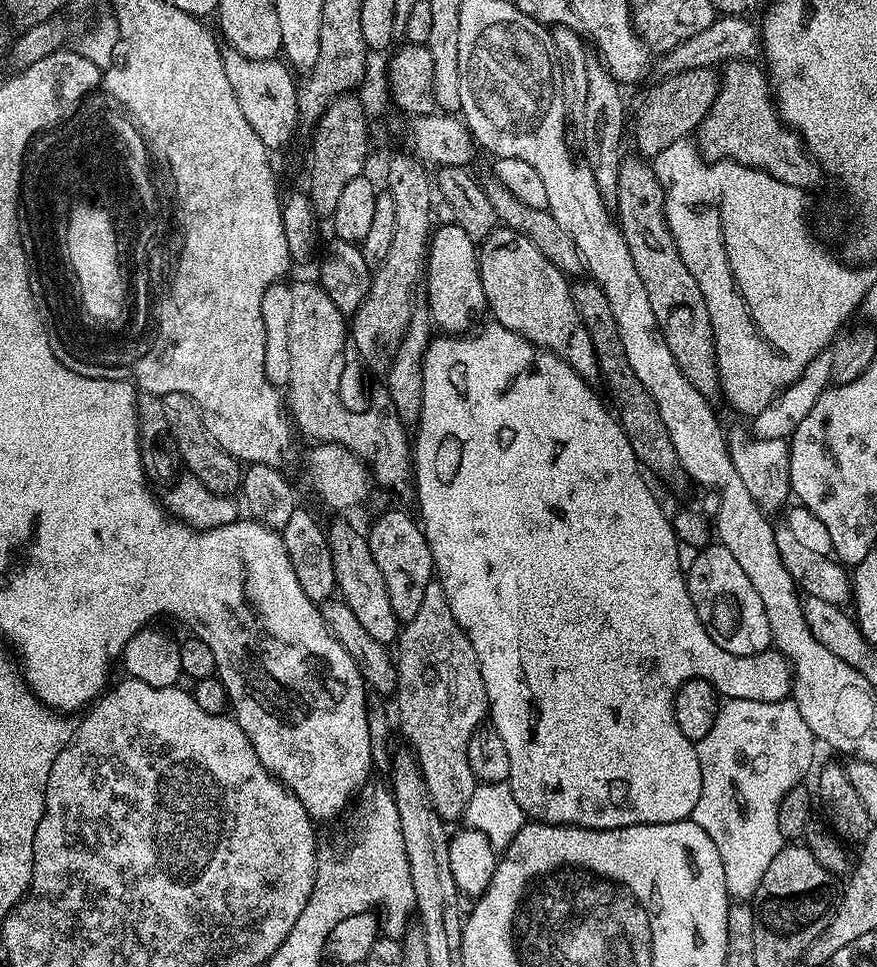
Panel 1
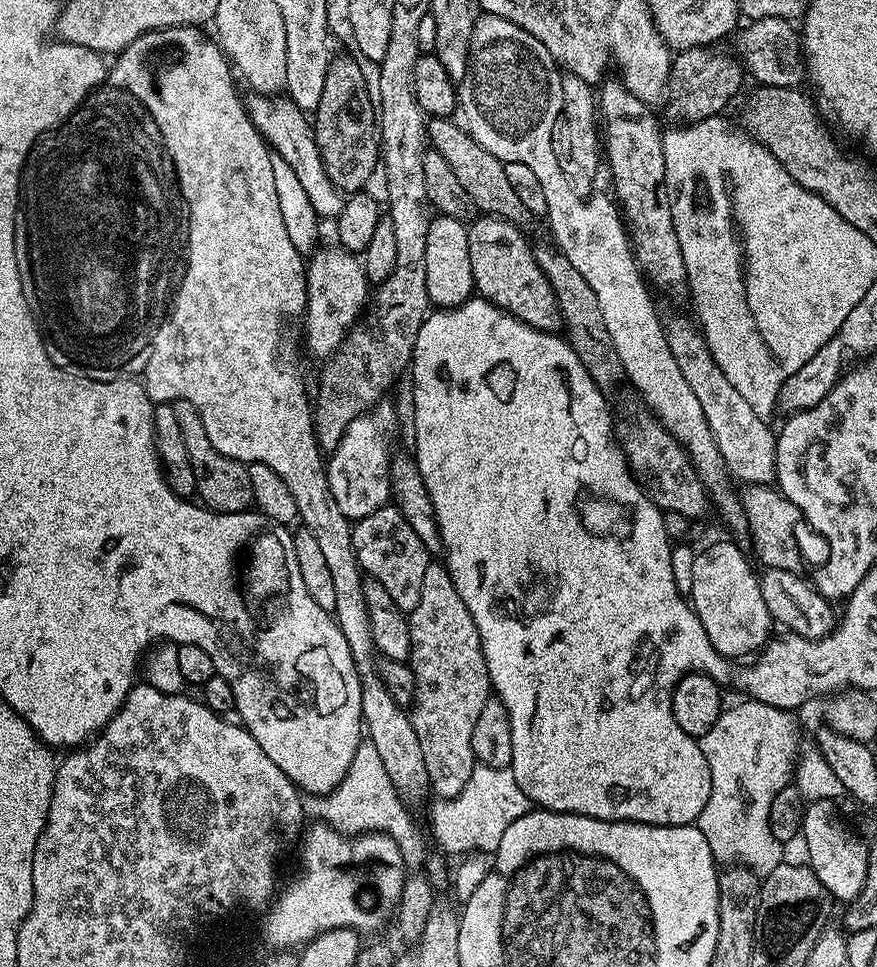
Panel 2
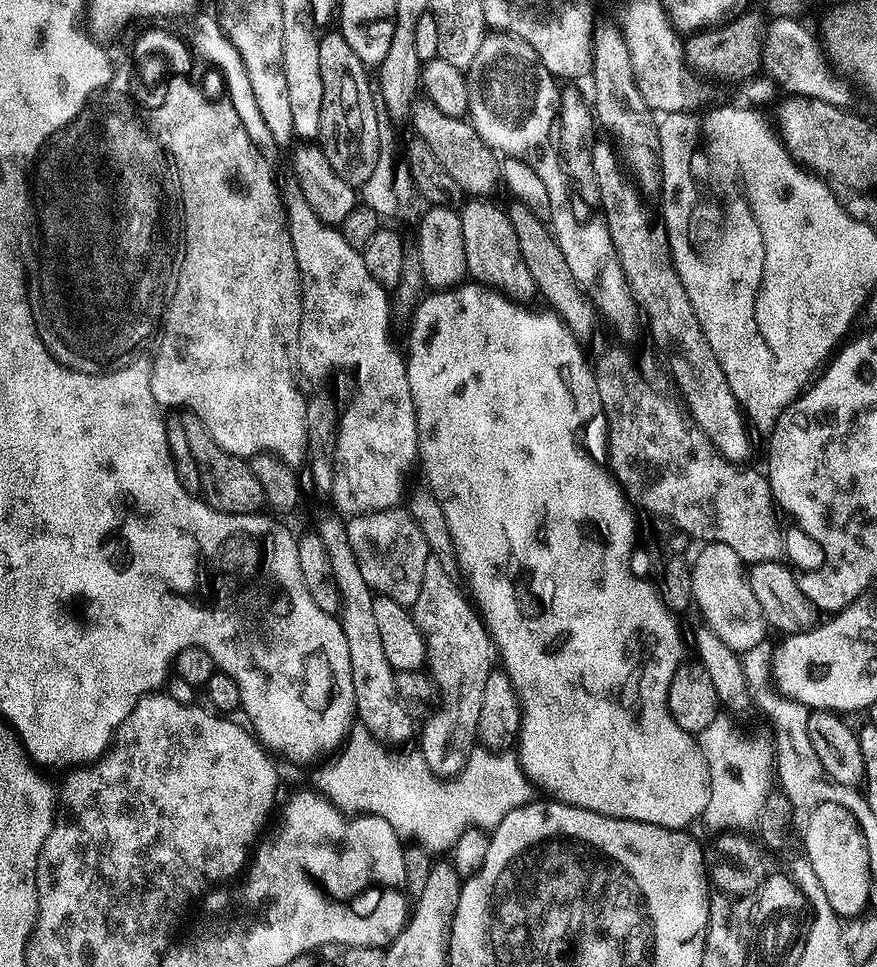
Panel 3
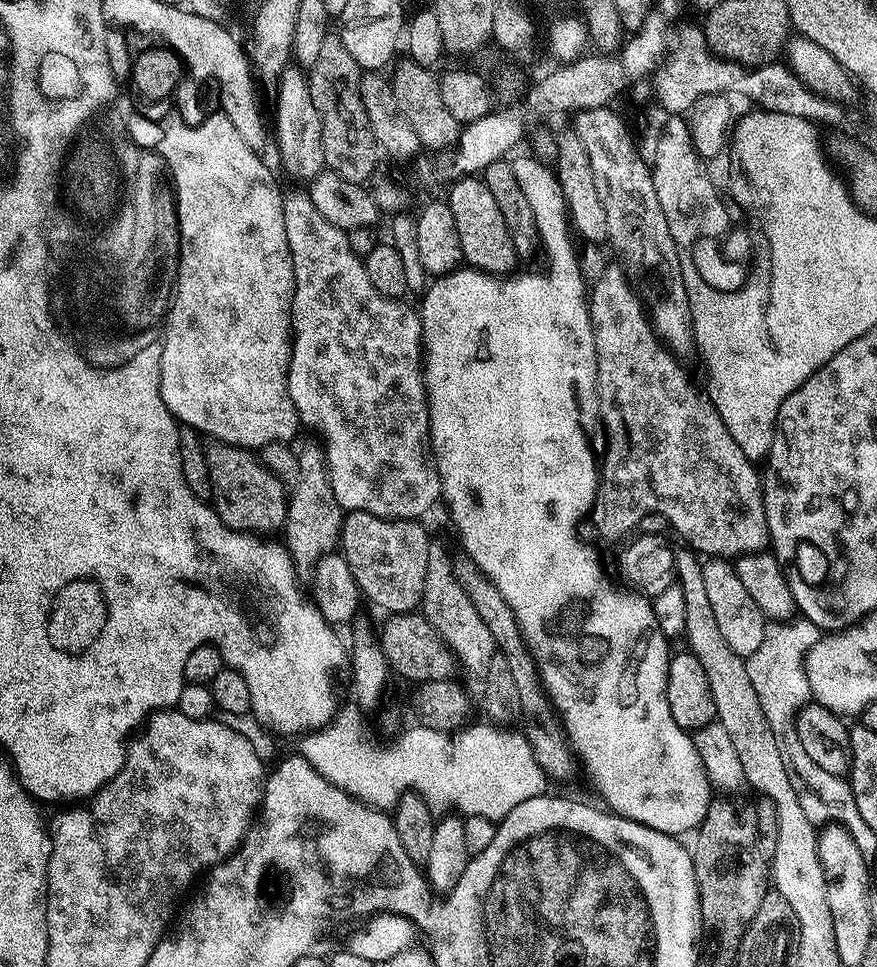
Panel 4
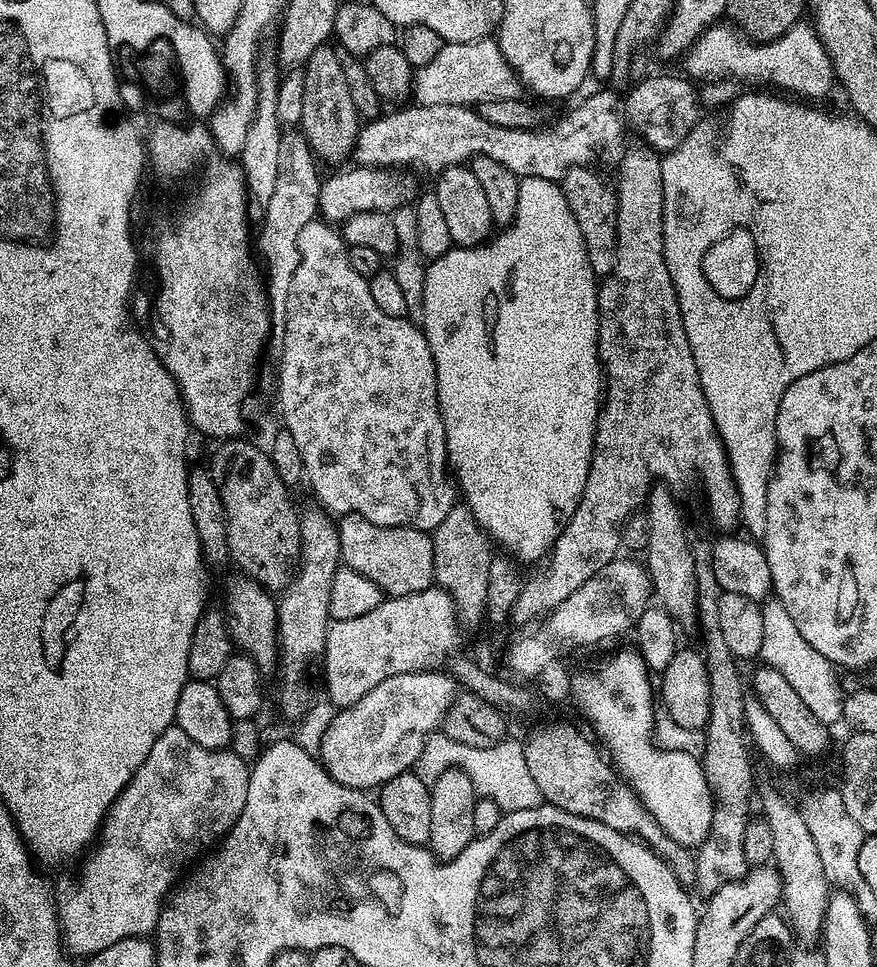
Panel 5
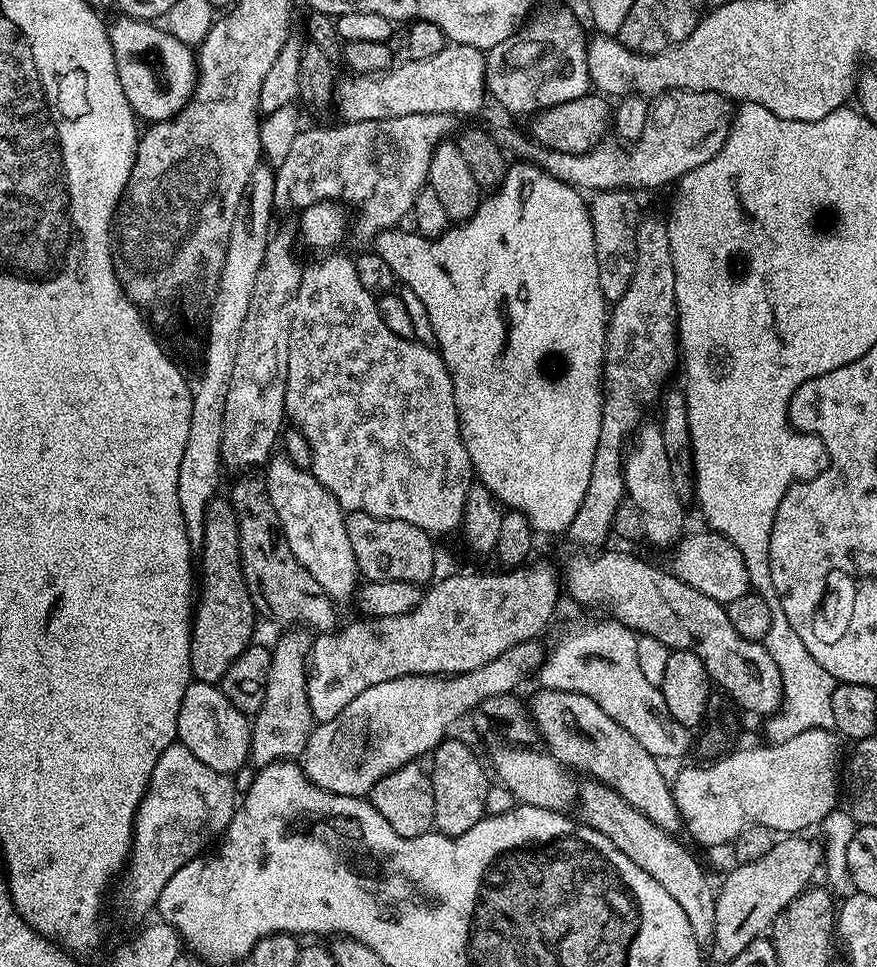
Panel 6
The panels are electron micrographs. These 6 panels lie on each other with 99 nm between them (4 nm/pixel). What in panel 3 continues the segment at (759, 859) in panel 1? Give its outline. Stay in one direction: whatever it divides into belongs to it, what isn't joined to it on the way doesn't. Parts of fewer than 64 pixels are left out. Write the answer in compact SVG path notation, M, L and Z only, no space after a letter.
M721 714L706 726L706 730L698 733L700 749L706 758L708 767L708 805L704 811L703 823L708 823L712 830L744 830L755 825L758 810L762 810L762 802L766 802L770 785L752 753L752 748L736 733L733 717Z

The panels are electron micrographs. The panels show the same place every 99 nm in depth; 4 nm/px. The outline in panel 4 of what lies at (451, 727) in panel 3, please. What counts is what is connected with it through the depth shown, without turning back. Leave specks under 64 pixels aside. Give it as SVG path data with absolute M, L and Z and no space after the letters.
M436 542L429 543L422 615L428 619L434 631L448 643L448 649L456 655L463 671L465 668L470 675L482 678L486 670L490 670L490 658L494 658L498 649L494 642L494 634L490 634L486 622L482 622L481 615L474 608L474 602L459 585L455 568L454 559L452 560L451 554L442 545Z

